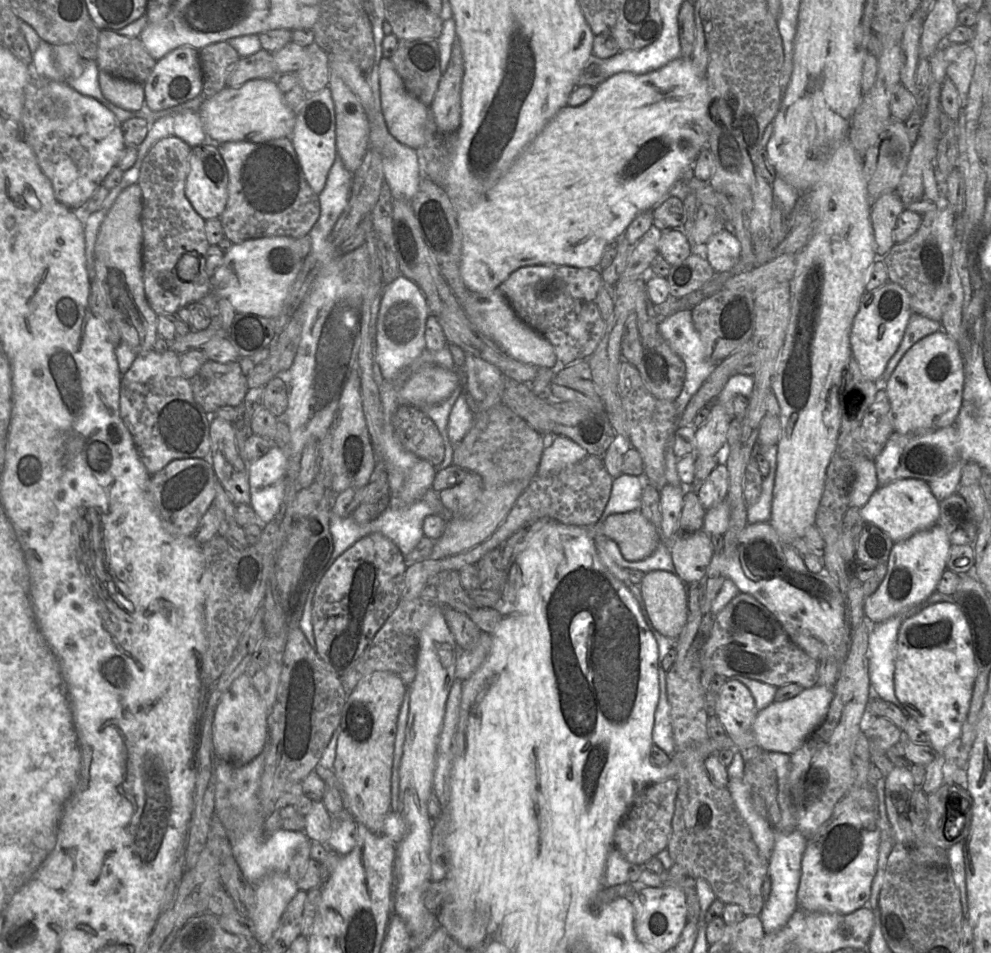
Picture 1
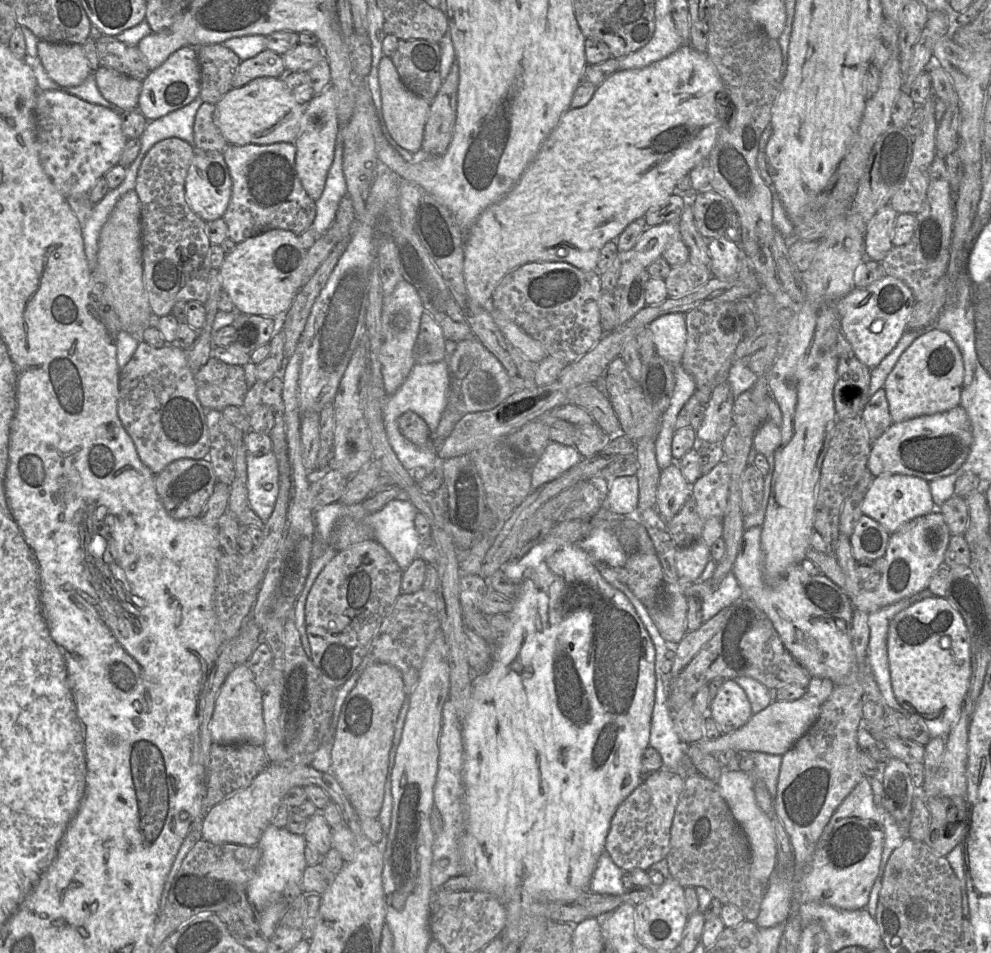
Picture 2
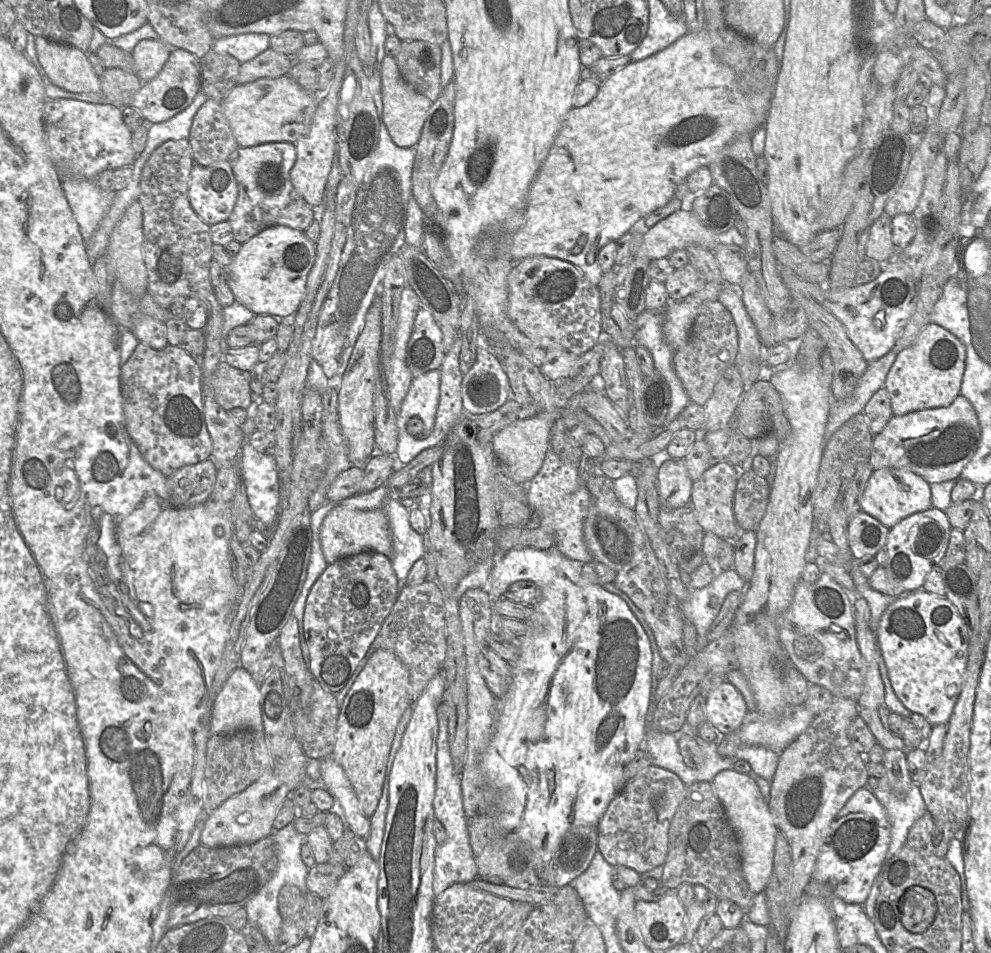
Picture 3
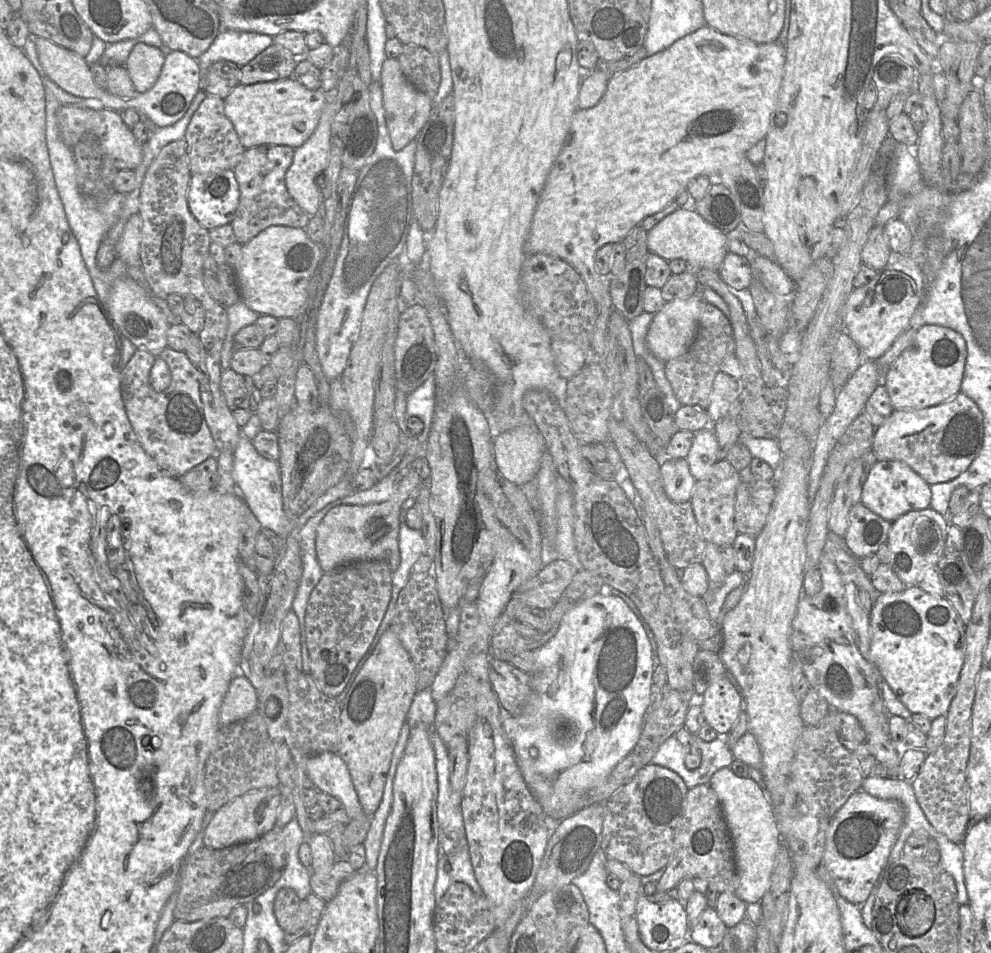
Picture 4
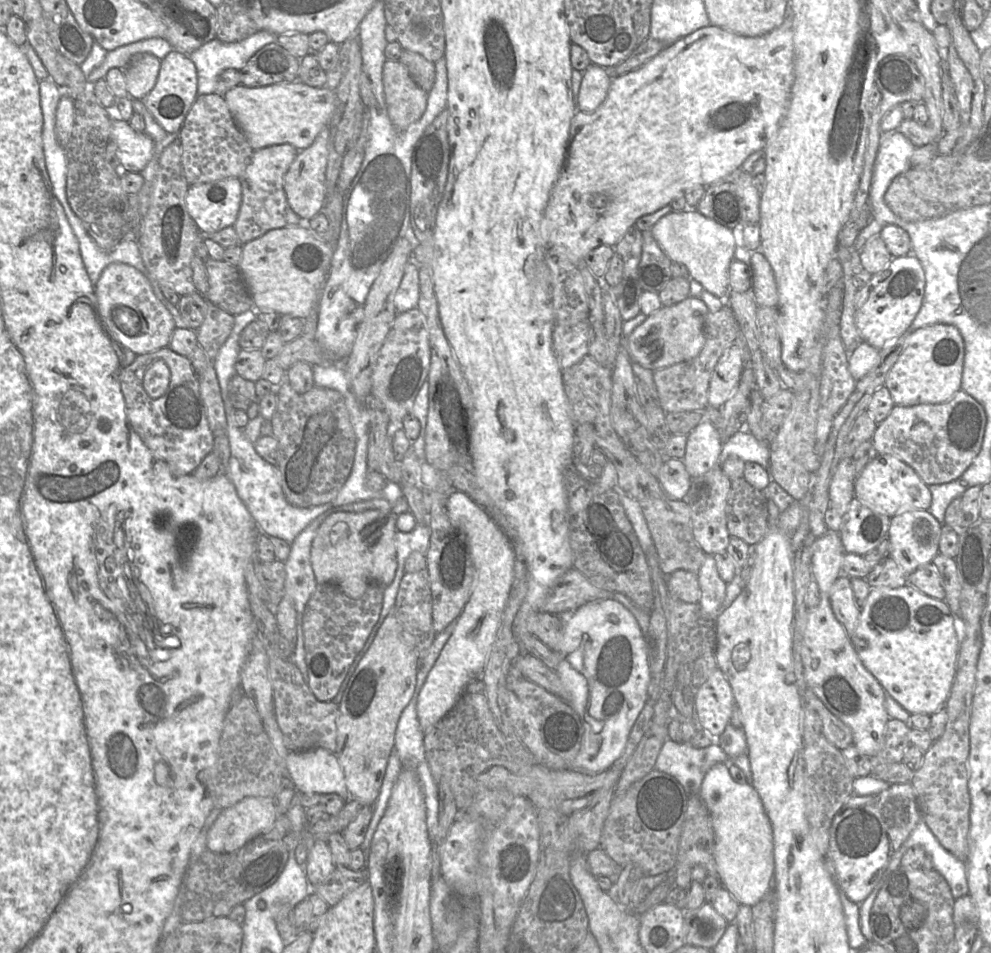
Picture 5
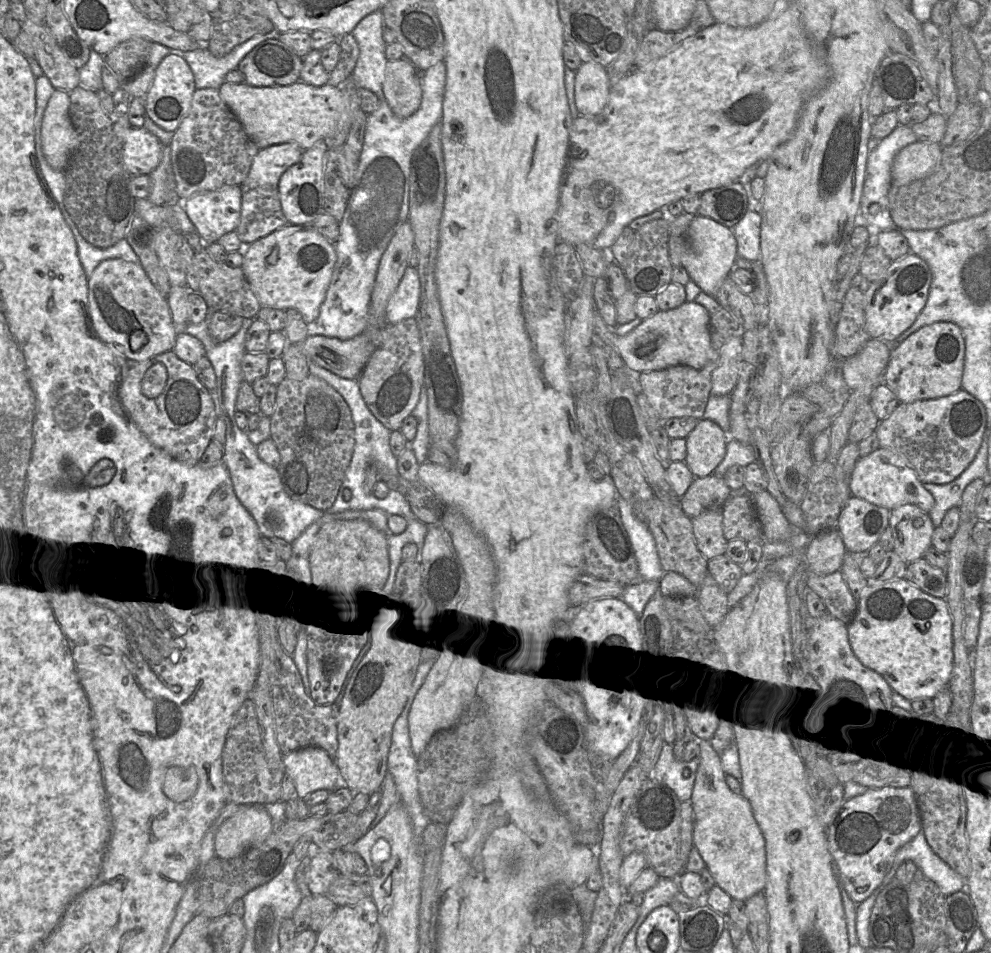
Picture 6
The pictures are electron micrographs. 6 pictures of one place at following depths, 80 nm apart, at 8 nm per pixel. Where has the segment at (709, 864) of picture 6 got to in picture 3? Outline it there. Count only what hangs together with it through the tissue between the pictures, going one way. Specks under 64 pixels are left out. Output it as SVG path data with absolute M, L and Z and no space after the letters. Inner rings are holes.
M726 769L717 773L711 783L738 837L743 873L749 888L753 893L759 894L765 891L773 871L776 837L779 833L768 802L750 774Z

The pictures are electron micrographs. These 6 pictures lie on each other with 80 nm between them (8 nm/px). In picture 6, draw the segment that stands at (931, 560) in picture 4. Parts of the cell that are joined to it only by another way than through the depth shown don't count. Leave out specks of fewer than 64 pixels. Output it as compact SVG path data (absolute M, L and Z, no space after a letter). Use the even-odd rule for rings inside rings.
M914 504L901 505L891 511L889 527L894 538L894 551L907 564L924 558L926 551L932 547L931 540L935 527L929 514Z

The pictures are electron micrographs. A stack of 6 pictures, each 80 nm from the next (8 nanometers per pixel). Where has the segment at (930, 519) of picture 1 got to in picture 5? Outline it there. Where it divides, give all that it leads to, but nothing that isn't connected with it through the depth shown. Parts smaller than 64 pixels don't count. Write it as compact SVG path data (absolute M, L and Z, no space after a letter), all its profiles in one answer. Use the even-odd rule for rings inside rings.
M891 455L874 458L857 476L855 498L871 510L893 517L909 510L929 510L932 494L919 475L907 464Z

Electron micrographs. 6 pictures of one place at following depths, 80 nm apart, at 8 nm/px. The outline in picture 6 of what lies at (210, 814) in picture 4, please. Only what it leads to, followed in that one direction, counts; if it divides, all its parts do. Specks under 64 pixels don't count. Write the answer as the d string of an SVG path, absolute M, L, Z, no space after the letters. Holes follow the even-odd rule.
M262 805L241 806L225 819L214 837L215 856L228 860L263 842L271 833L273 820Z

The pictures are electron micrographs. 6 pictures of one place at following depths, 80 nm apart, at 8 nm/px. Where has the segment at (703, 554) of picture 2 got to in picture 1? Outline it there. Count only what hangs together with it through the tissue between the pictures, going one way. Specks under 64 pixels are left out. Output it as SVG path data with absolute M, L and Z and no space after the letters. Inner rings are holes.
M703 530L693 533L679 534L670 544L676 575L687 584L707 577L707 568L714 554L711 537Z

